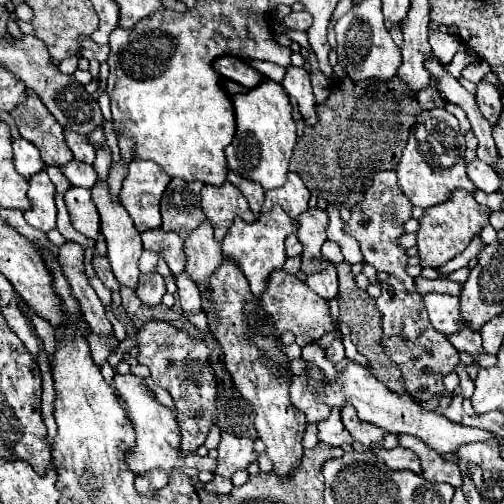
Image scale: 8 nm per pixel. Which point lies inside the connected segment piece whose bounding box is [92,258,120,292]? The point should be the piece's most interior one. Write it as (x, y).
(102, 268)

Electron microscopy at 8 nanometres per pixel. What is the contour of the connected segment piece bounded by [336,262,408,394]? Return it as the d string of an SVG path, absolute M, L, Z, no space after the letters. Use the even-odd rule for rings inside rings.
M340 262L336 266L338 272L338 282L340 282L340 294L338 294L338 304L340 304L340 320L350 328L350 338L354 342L354 346L358 348L360 354L364 354L368 358L368 362L372 364L372 372L380 382L386 382L388 388L392 388L392 392L406 392L404 382L402 382L402 374L400 368L396 368L396 364L392 364L392 360L388 360L388 356L384 354L384 350L380 348L380 312L374 304L374 298L358 288L354 284L354 274L350 272L352 264L348 262Z

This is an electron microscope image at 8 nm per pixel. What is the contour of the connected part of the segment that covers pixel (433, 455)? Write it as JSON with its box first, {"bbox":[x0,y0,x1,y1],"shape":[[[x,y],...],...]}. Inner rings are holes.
{"bbox":[400,436,462,488],"shape":[[[400,436],[400,446],[410,448],[422,462],[422,474],[430,482],[448,482],[454,488],[462,486],[462,472],[454,462],[444,460],[436,450],[428,448],[416,436]]]}

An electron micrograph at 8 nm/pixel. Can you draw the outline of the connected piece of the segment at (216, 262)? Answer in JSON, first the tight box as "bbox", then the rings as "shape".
{"bbox":[186,220,222,292],"shape":[[[208,220],[186,238],[186,256],[188,256],[186,274],[198,288],[210,292],[208,280],[222,264],[222,260],[220,260],[220,244],[214,240],[214,232]]]}

